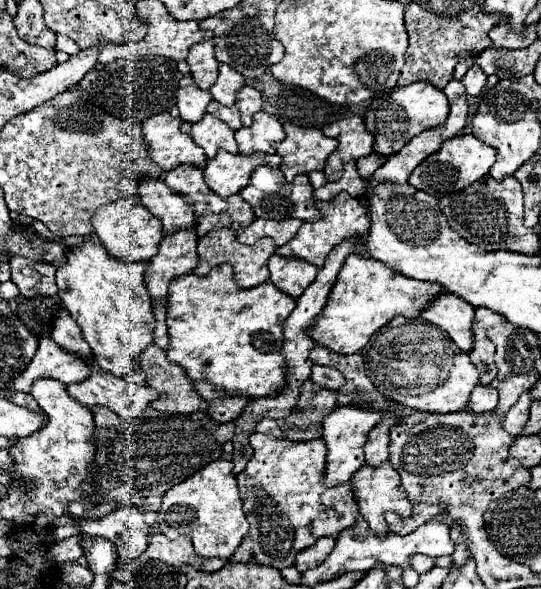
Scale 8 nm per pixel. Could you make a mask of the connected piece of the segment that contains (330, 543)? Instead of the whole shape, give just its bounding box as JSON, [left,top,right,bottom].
[294,537,336,573]

